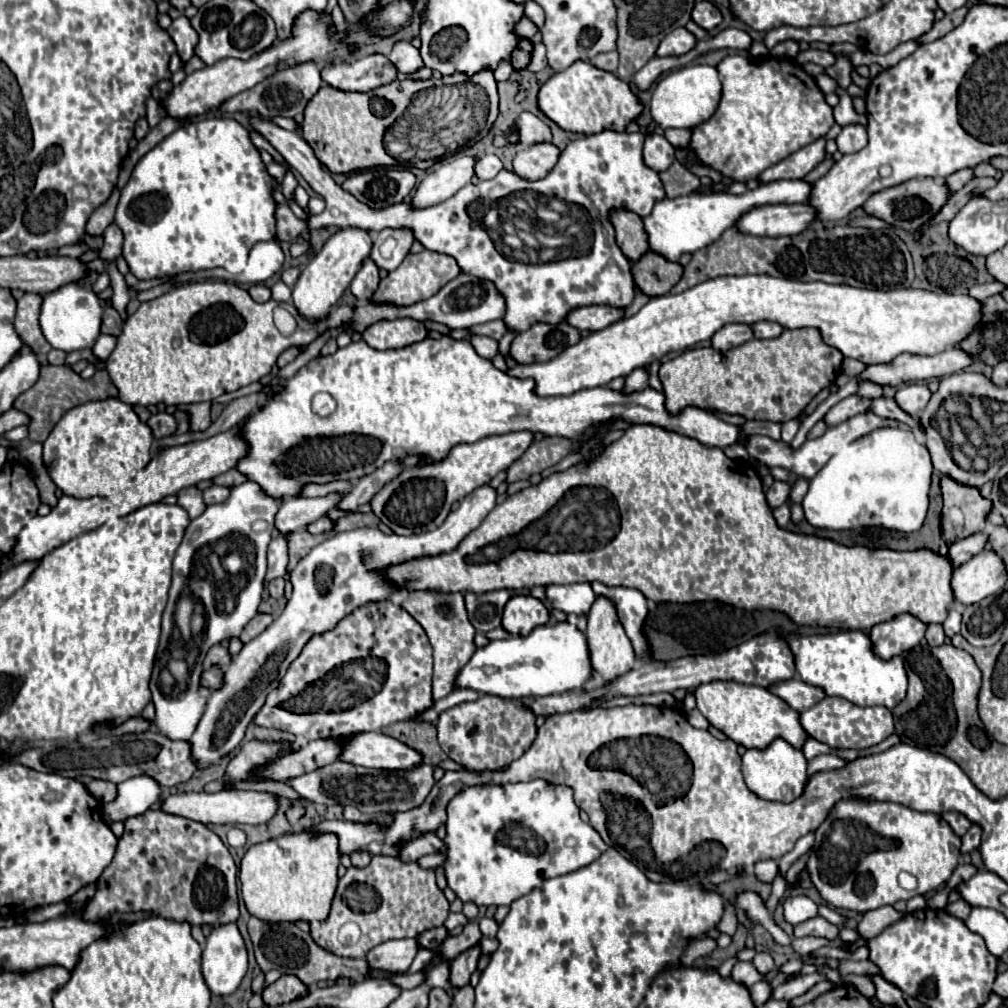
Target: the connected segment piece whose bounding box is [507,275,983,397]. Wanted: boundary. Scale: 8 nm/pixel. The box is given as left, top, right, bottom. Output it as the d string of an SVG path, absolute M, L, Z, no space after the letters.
M741 275L741 277L715 277L703 281L679 295L661 295L649 299L647 305L639 309L633 317L613 323L601 331L583 337L575 347L569 347L561 355L545 363L515 365L507 373L511 377L531 377L535 379L537 395L571 395L589 387L605 387L615 377L627 377L633 369L643 367L661 359L671 351L689 349L701 341L707 341L717 329L727 323L745 323L753 325L757 321L775 321L785 329L803 329L817 327L823 335L823 341L839 349L845 357L859 359L865 365L891 363L901 353L911 355L937 355L949 347L957 347L967 339L983 317L983 303L971 295L951 295L951 293L933 293L927 289L895 289L895 291L871 291L855 289L847 285L829 285L829 283L799 283L791 279L777 279L769 275Z

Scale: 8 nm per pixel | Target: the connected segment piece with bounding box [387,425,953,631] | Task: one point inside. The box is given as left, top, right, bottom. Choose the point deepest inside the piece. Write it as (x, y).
(694, 525)

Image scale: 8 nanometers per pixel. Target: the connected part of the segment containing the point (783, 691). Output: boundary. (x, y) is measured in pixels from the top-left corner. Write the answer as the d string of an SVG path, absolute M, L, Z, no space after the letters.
M789 679L789 681L769 685L767 691L777 695L779 699L783 699L795 711L805 711L825 697L823 689L811 687L809 683L803 683L803 681L797 681L797 679Z

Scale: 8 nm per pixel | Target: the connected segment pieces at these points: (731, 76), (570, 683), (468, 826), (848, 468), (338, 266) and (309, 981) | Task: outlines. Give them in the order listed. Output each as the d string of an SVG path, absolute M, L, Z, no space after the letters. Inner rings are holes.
M729 55L717 65L717 71L723 83L723 95L721 95L719 107L711 115L711 119L707 119L705 123L693 129L689 149L697 153L703 165L713 167L727 177L733 177L737 181L757 179L759 171L783 161L787 155L795 153L807 143L813 143L815 139L825 137L831 125L835 123L833 109L825 103L825 97L819 91L815 79L789 59L761 57L753 61L751 57Z
M555 623L555 625L543 625L531 631L527 637L511 635L503 641L491 641L487 647L481 647L475 651L471 661L457 673L455 687L467 687L481 693L505 697L505 699L525 699L525 697L543 697L543 695L555 695L569 689L581 689L589 675L591 675L591 663L589 663L589 651L587 651L587 639L585 635L575 629L569 623Z
M541 779L527 783L507 783L507 785L475 785L461 791L447 805L447 863L445 875L449 887L457 893L461 901L473 901L475 905L511 905L515 899L527 895L531 889L539 887L545 879L577 871L593 863L607 845L599 833L583 823L579 809L563 799L563 809L557 807L557 791L571 791L569 787L551 787ZM531 847L543 847L543 853L529 853Z
M875 429L873 433L847 445L843 451L833 455L829 463L811 479L809 493L803 499L805 519L813 527L823 529L851 529L851 527L887 527L903 533L921 529L927 507L929 507L929 485L931 485L931 457L923 443L907 429Z
M341 229L323 245L323 249L311 259L311 263L301 271L293 293L291 303L307 321L321 321L329 315L331 307L339 301L343 291L349 287L351 279L359 271L365 257L371 251L371 237L367 231L359 229Z
M251 917L249 923L249 937L253 943L255 959L263 973L277 969L279 973L289 973L299 977L305 985L313 985L323 979L337 979L337 977L349 977L353 981L365 981L365 973L369 971L365 959L347 959L347 957L337 957L325 949L321 949L313 937L305 931L301 931L293 923L267 923L257 917Z

